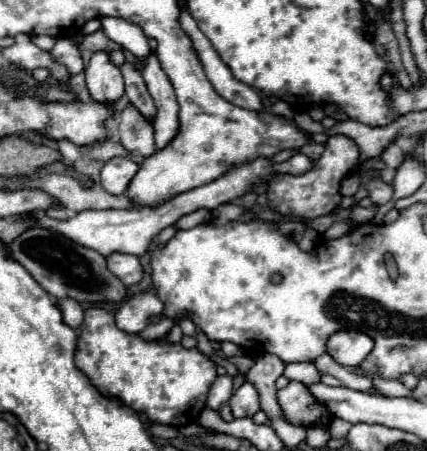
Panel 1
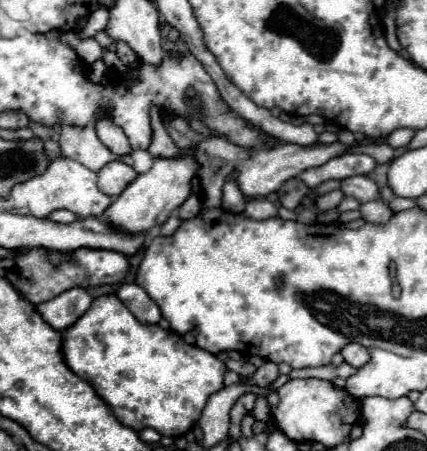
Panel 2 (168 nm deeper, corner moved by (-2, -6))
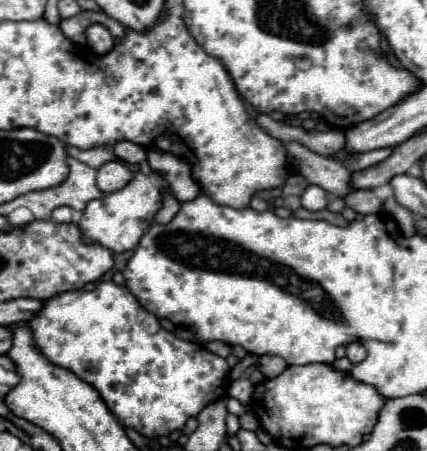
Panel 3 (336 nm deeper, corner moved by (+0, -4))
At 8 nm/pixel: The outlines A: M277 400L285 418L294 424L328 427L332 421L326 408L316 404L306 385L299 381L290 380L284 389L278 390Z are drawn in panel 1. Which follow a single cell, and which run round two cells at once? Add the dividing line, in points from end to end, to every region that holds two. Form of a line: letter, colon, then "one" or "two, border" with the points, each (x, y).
A: one

